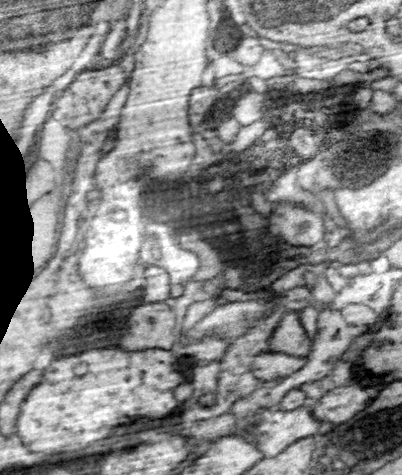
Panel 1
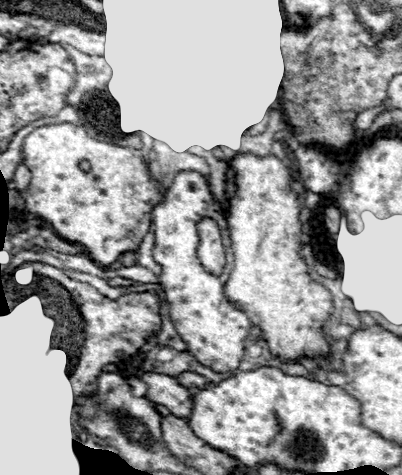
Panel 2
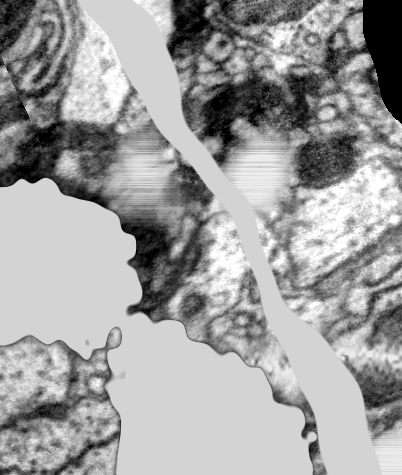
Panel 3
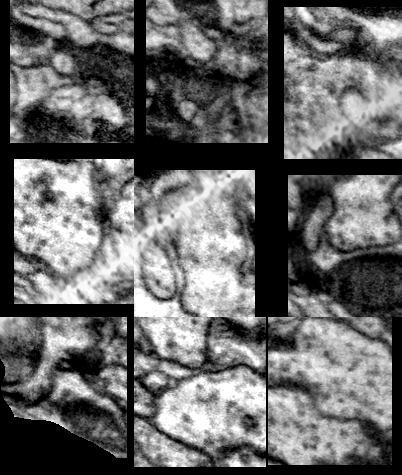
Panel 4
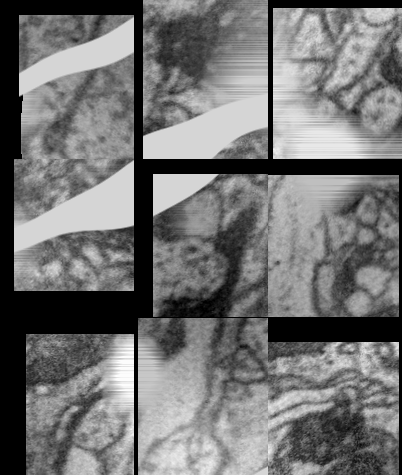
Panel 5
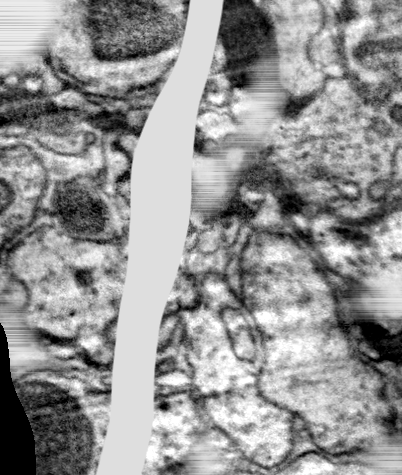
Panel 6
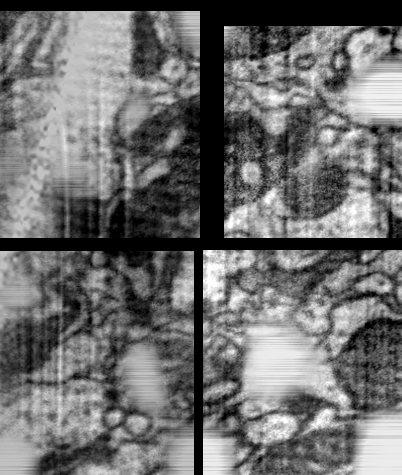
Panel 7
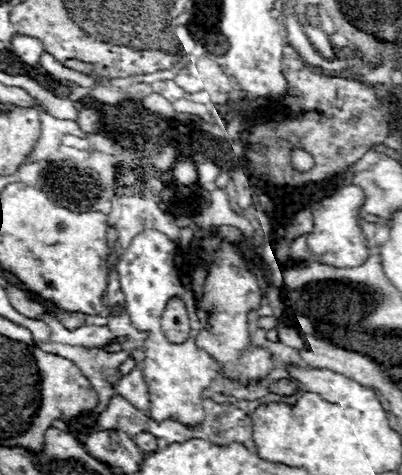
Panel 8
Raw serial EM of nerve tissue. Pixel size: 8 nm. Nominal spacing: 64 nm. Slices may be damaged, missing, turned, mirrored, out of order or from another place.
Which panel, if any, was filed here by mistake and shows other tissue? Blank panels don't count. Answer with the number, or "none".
none

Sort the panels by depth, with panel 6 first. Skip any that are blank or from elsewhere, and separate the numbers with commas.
6, 2, 4, 8, 3, 7, 1, 5

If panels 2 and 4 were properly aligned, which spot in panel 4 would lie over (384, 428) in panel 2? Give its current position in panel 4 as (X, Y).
(347, 415)

